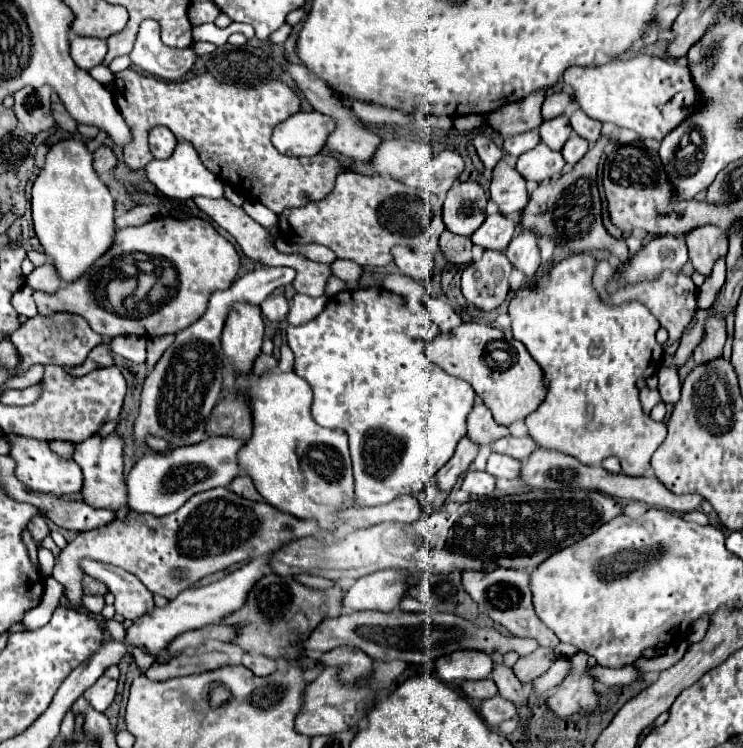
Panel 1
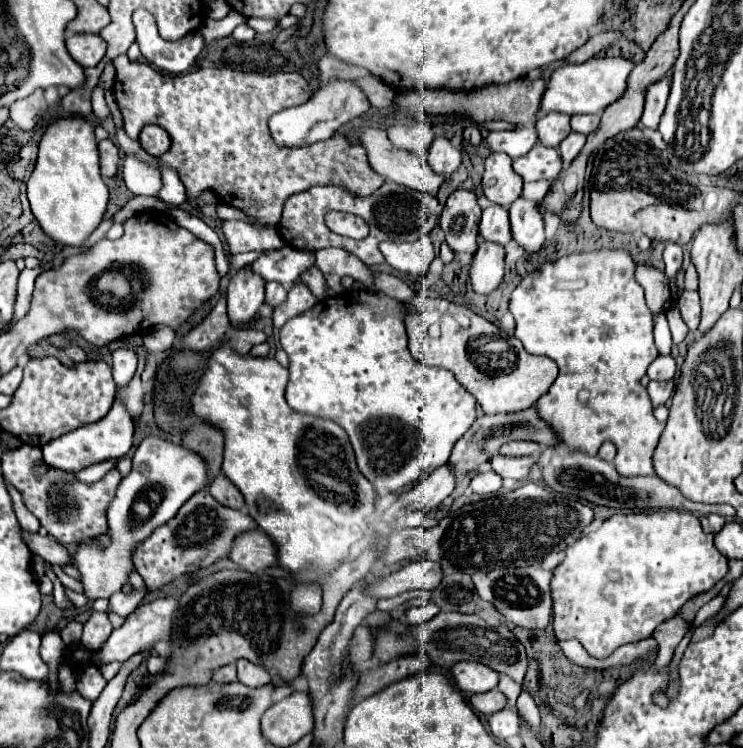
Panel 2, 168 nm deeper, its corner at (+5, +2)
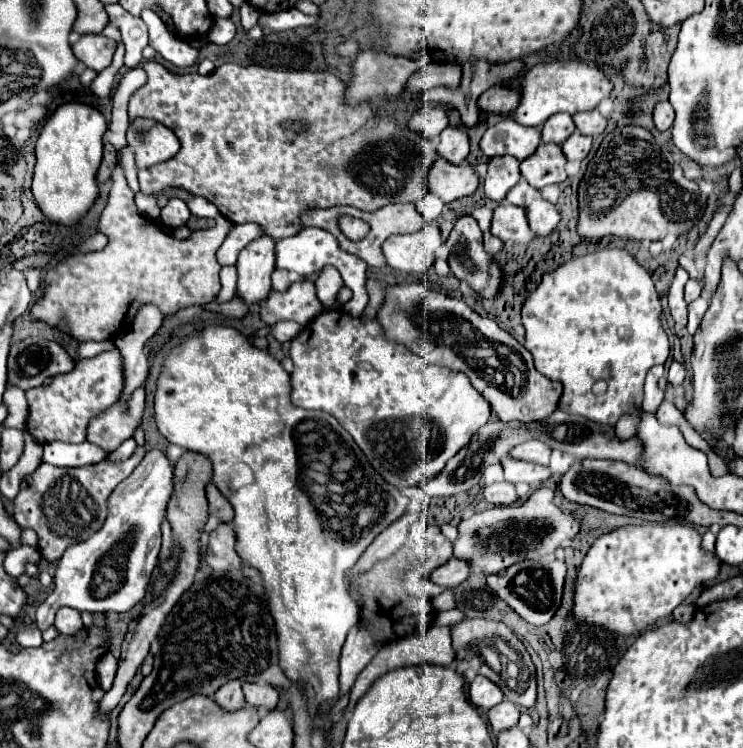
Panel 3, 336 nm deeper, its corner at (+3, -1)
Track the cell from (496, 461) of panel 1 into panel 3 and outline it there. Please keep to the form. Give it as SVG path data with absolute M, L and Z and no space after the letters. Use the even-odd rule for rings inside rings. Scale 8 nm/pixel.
M505 455L501 459L503 469L505 469L505 479L509 483L527 483L527 485L541 485L551 477L551 469L543 467L543 465L535 465L535 463L525 463L519 459L513 459L509 455Z

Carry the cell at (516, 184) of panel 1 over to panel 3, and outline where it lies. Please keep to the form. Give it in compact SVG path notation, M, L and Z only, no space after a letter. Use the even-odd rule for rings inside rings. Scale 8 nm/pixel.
M511 155L493 157L489 161L489 171L485 177L485 195L493 201L503 201L509 189L513 189L521 179L519 161Z

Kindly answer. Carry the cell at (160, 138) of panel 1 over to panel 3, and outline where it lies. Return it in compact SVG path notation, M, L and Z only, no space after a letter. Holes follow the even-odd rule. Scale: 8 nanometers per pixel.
M133 119L127 129L127 145L133 149L135 163L139 169L147 169L155 163L171 159L181 143L177 135L153 119Z

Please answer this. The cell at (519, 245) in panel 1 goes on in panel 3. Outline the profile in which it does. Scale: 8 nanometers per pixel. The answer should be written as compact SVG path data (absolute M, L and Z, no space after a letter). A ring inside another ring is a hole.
M521 179L515 185L515 189L511 189L507 193L507 201L513 203L513 205L523 207L527 211L529 227L533 229L533 233L537 237L549 235L557 227L557 223L561 219L559 209L553 203L549 203L547 199L543 199L539 189L531 187L525 179Z

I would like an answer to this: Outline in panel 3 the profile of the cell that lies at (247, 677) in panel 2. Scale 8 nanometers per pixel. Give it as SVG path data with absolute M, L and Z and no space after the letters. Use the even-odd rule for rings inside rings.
M245 683L243 685L245 699L251 707L263 707L263 709L275 709L277 705L277 691L271 685L255 685L255 683Z

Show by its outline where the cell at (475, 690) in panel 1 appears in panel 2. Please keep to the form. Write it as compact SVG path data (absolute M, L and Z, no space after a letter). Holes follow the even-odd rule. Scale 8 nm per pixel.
M497 688L495 690L489 690L489 692L483 692L483 694L473 694L471 696L471 704L477 712L489 716L497 710L503 710L505 704L507 704L507 698L505 694L501 694Z

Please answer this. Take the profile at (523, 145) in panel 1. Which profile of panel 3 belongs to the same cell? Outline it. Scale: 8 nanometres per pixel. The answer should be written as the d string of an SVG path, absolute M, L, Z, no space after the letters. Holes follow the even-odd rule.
M501 119L485 131L481 139L481 151L487 157L513 155L523 161L539 147L539 143L541 133L537 127L523 127L513 119Z

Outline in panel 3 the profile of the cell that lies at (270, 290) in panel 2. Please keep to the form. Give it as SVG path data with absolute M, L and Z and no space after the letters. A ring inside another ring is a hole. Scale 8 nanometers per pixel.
M275 269L275 271L273 271L273 289L275 289L275 291L287 291L289 285L291 285L289 271Z

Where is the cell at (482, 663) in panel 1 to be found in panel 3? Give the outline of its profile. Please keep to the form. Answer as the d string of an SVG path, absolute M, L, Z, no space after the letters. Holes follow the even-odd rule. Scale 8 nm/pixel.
M477 675L475 681L469 685L469 697L477 709L487 713L493 705L497 705L503 699L503 693L501 689L497 689L497 685L493 685L493 681Z

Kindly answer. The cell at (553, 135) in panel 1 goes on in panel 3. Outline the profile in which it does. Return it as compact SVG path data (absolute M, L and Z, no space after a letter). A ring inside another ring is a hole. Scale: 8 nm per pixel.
M557 113L553 117L549 117L543 125L543 143L557 143L561 145L571 133L575 131L575 123L571 119L569 113Z

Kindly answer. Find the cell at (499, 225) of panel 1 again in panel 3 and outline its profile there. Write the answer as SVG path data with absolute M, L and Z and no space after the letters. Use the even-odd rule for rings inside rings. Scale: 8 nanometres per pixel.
M501 203L495 209L491 233L501 241L513 241L513 243L531 243L535 237L529 229L525 211L511 203Z

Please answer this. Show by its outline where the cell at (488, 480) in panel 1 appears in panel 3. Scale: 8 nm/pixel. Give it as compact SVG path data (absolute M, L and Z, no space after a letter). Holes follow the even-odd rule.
M493 483L493 485L487 485L485 487L485 491L483 491L483 495L485 495L485 499L489 501L489 503L493 503L493 505L513 505L517 499L519 499L519 495L517 495L517 491L515 491L515 485L511 485L511 483Z

